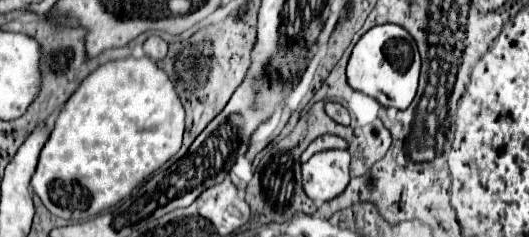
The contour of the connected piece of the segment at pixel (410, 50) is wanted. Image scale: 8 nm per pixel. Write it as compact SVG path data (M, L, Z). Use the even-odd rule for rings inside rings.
M381 24L371 28L355 44L349 64L347 64L347 84L353 90L359 90L375 98L385 108L405 110L417 92L419 82L419 50L413 44L413 38L405 28L397 24Z

